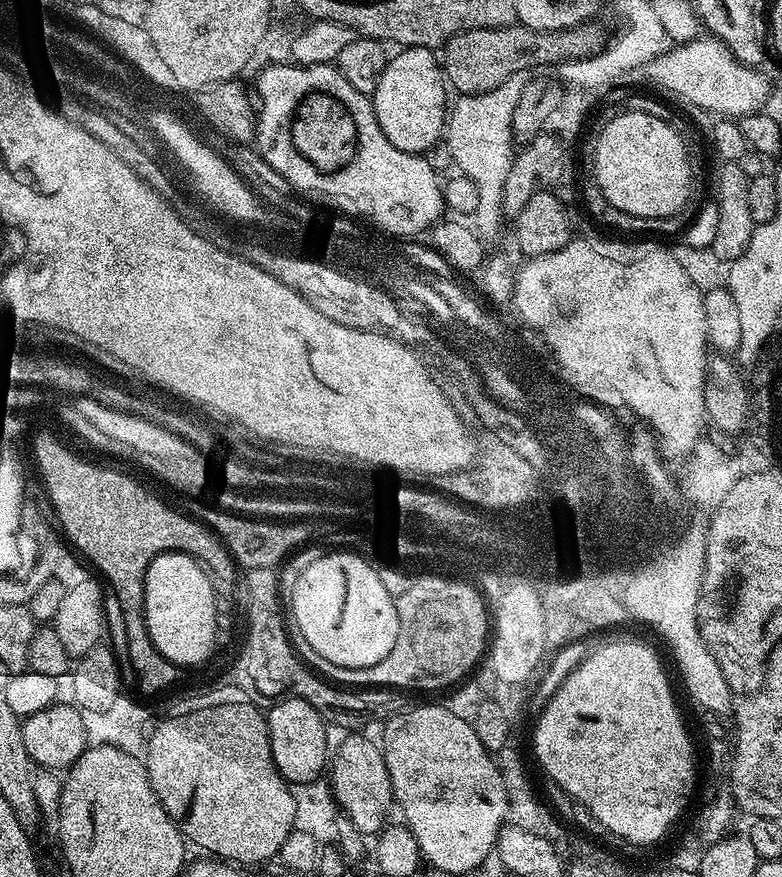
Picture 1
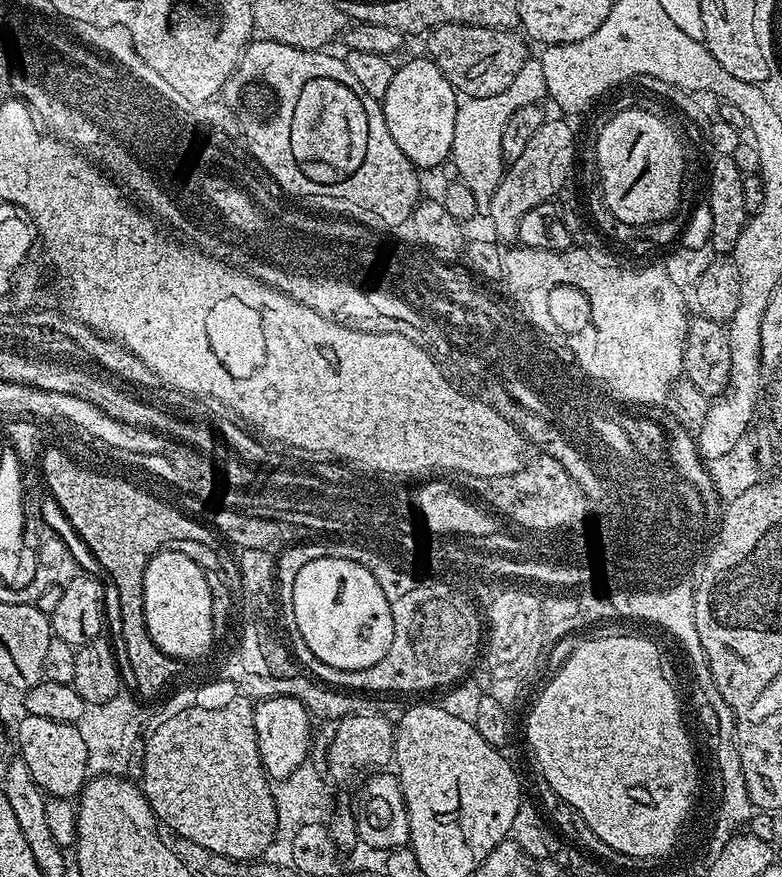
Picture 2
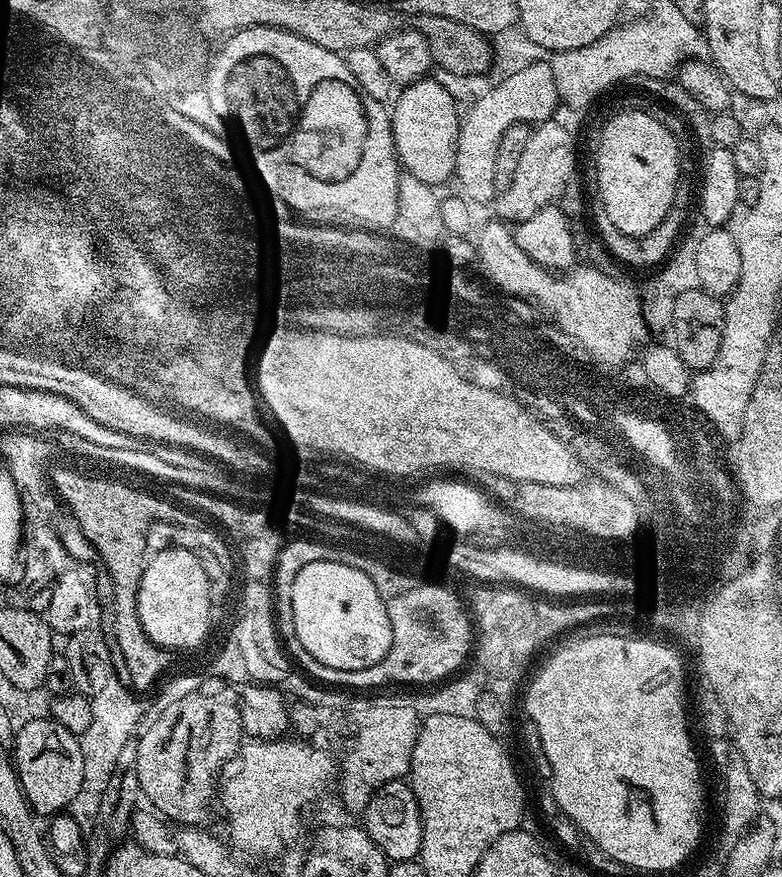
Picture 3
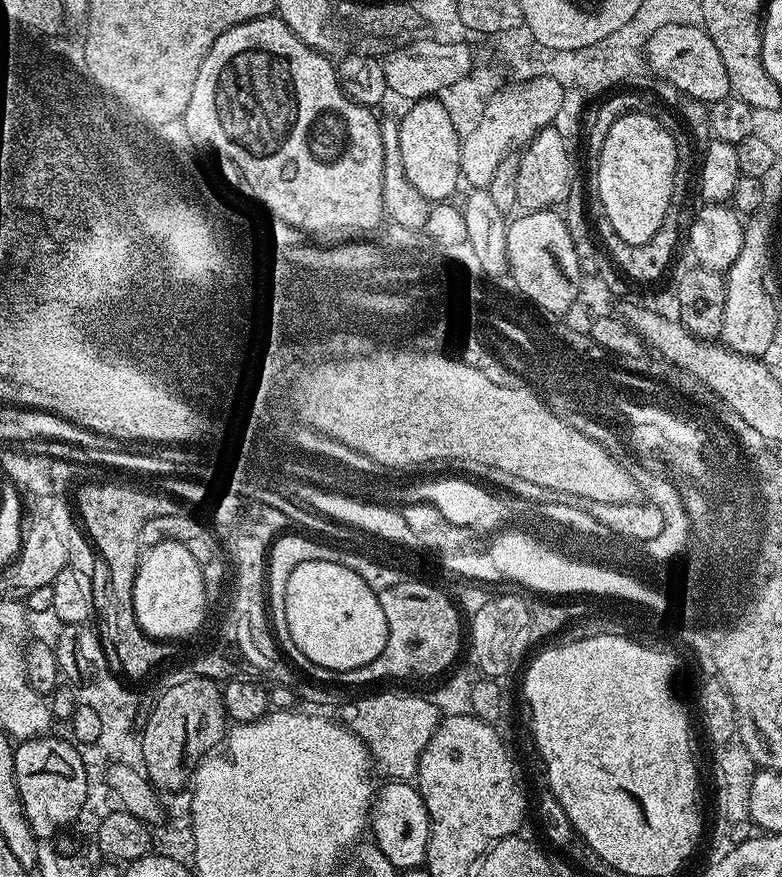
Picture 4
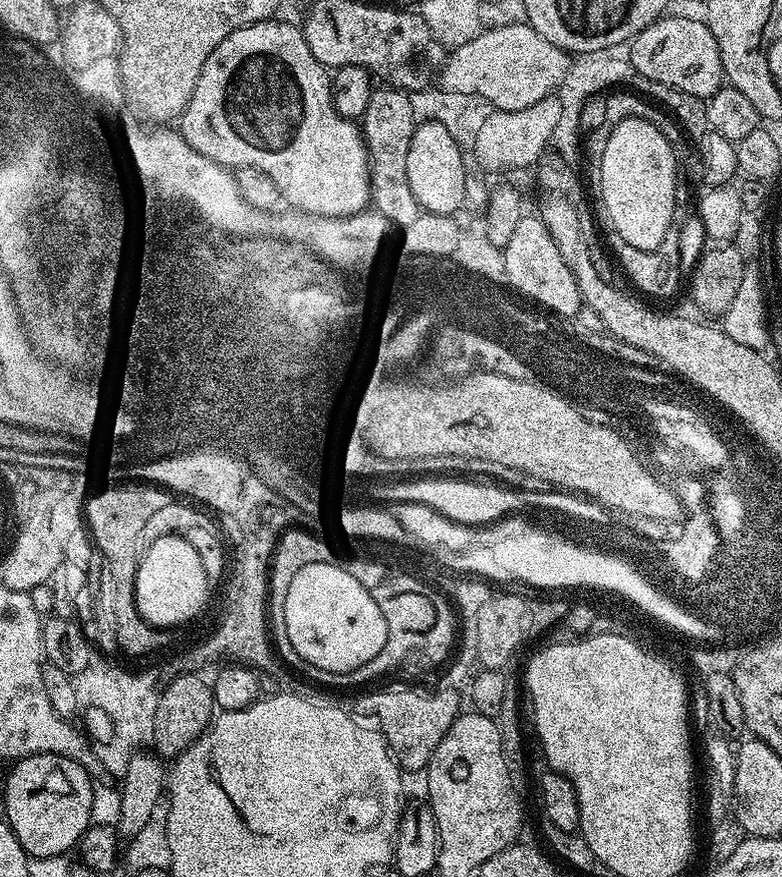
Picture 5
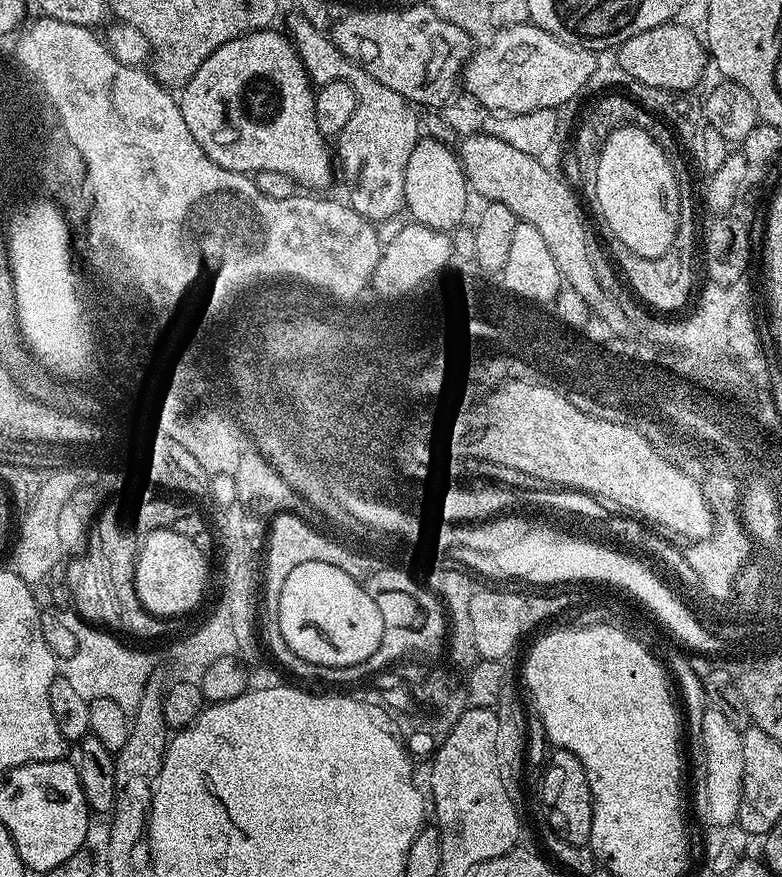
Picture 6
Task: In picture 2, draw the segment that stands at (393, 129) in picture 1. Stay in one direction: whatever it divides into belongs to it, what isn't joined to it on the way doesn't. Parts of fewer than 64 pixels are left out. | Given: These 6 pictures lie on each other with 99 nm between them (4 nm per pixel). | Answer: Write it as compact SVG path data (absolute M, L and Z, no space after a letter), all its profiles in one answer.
M420 54L417 60L408 60L396 68L382 107L390 138L398 142L398 150L410 158L417 170L438 166L451 157L456 117L454 90L442 70L438 70L436 63L428 59L427 55Z

